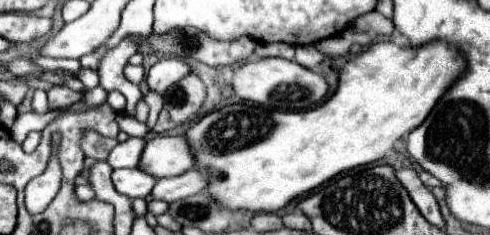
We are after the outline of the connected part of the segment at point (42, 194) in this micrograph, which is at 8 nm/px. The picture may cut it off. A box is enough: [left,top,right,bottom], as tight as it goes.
[25,134,62,213]

